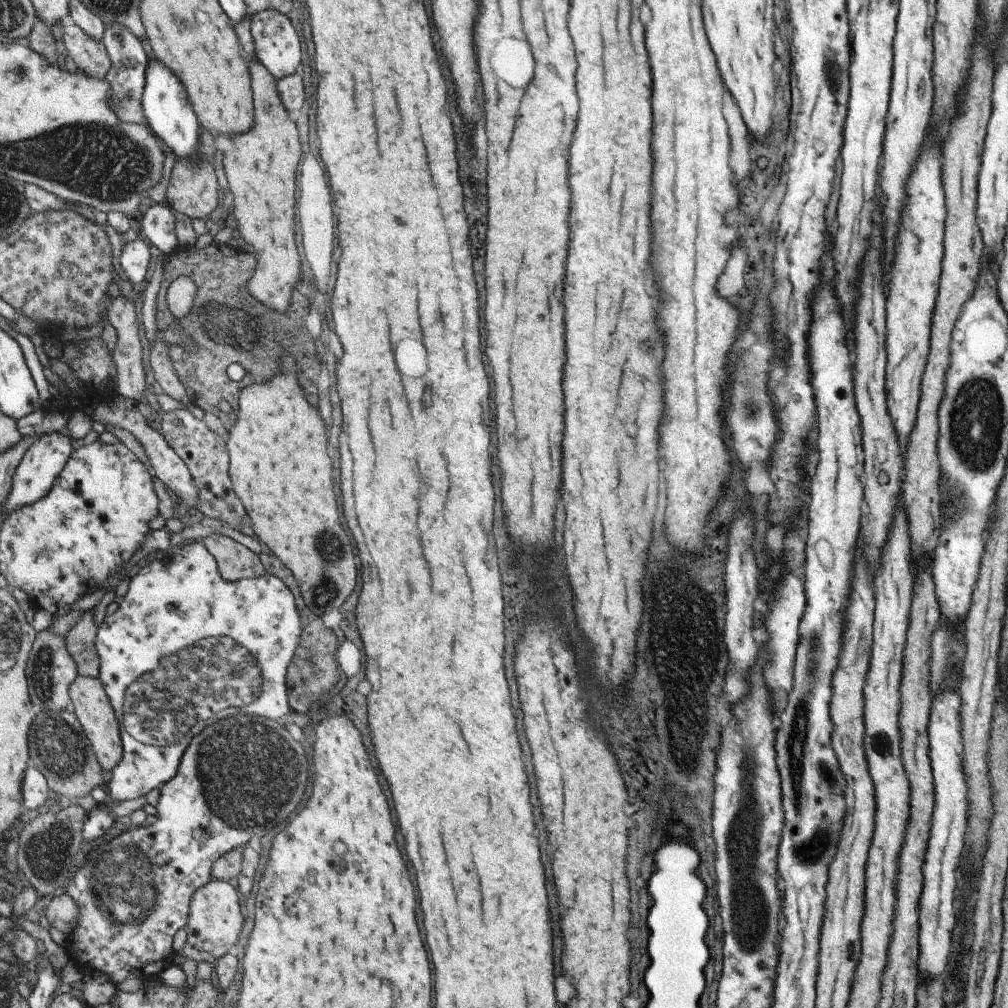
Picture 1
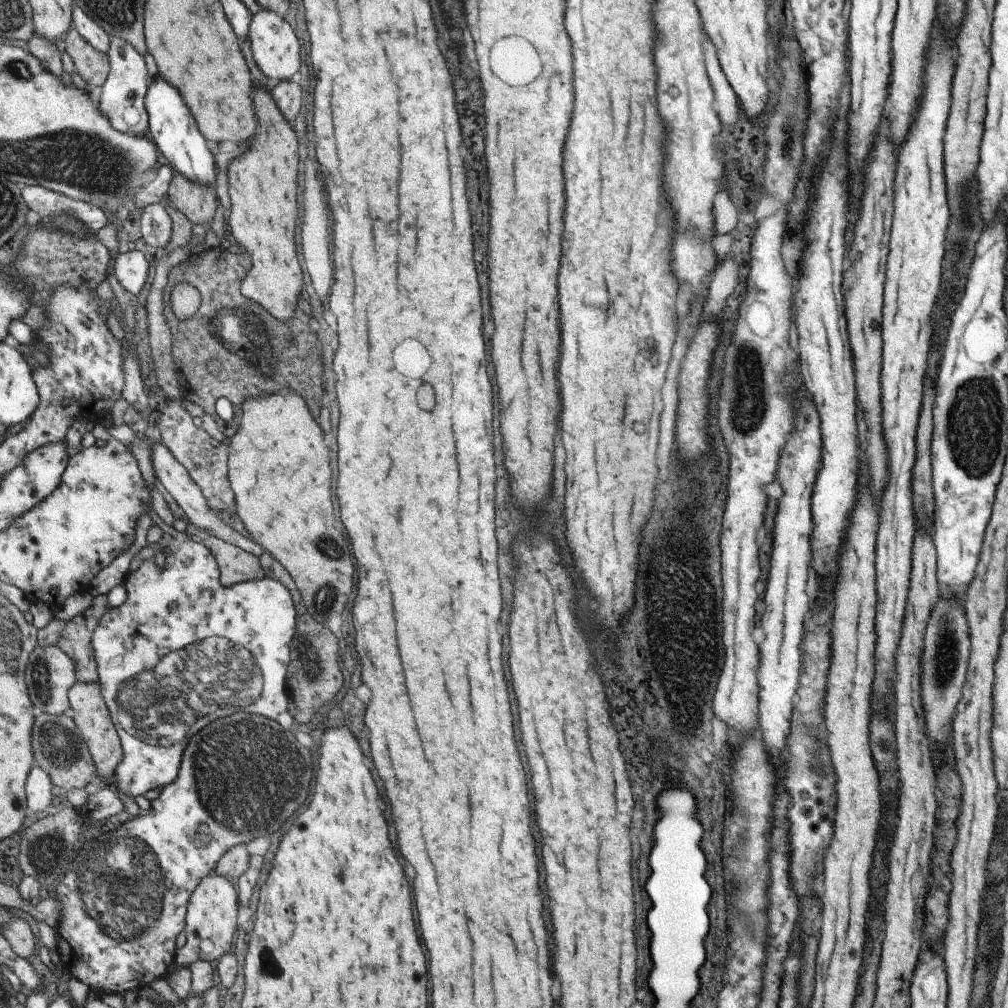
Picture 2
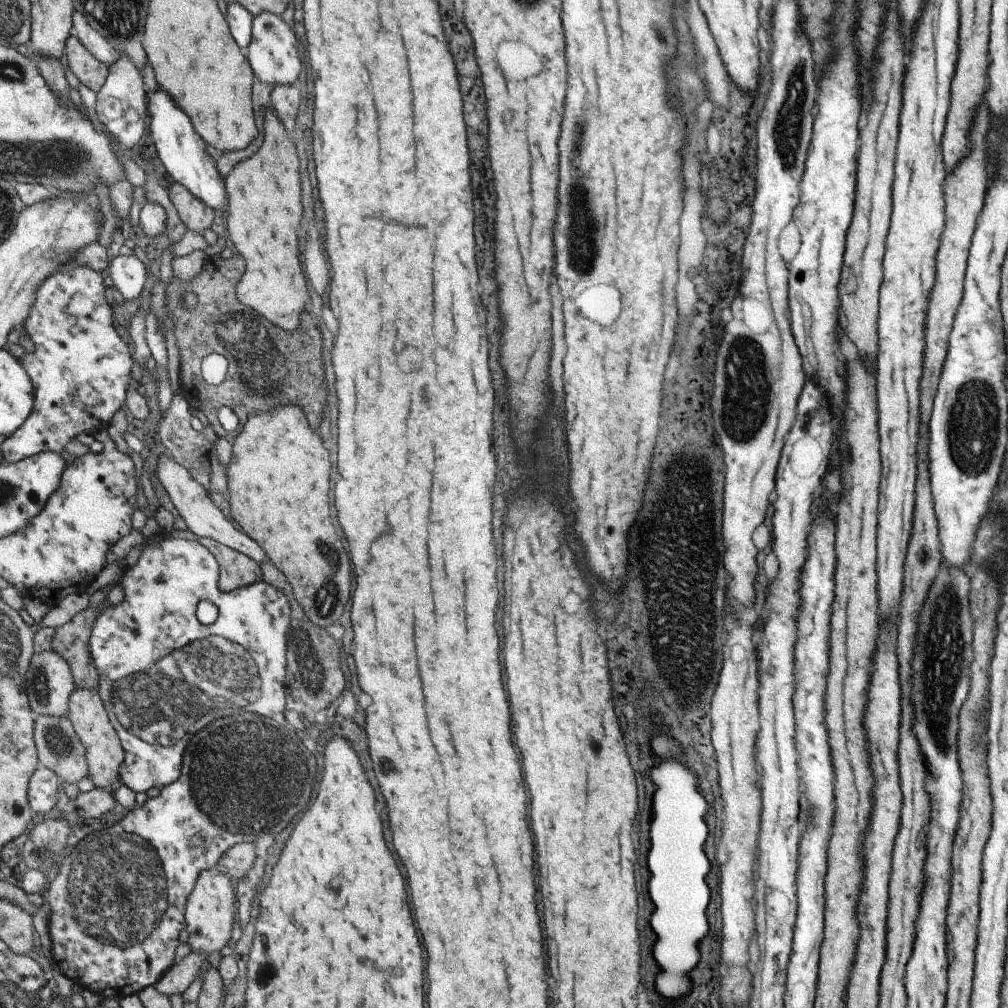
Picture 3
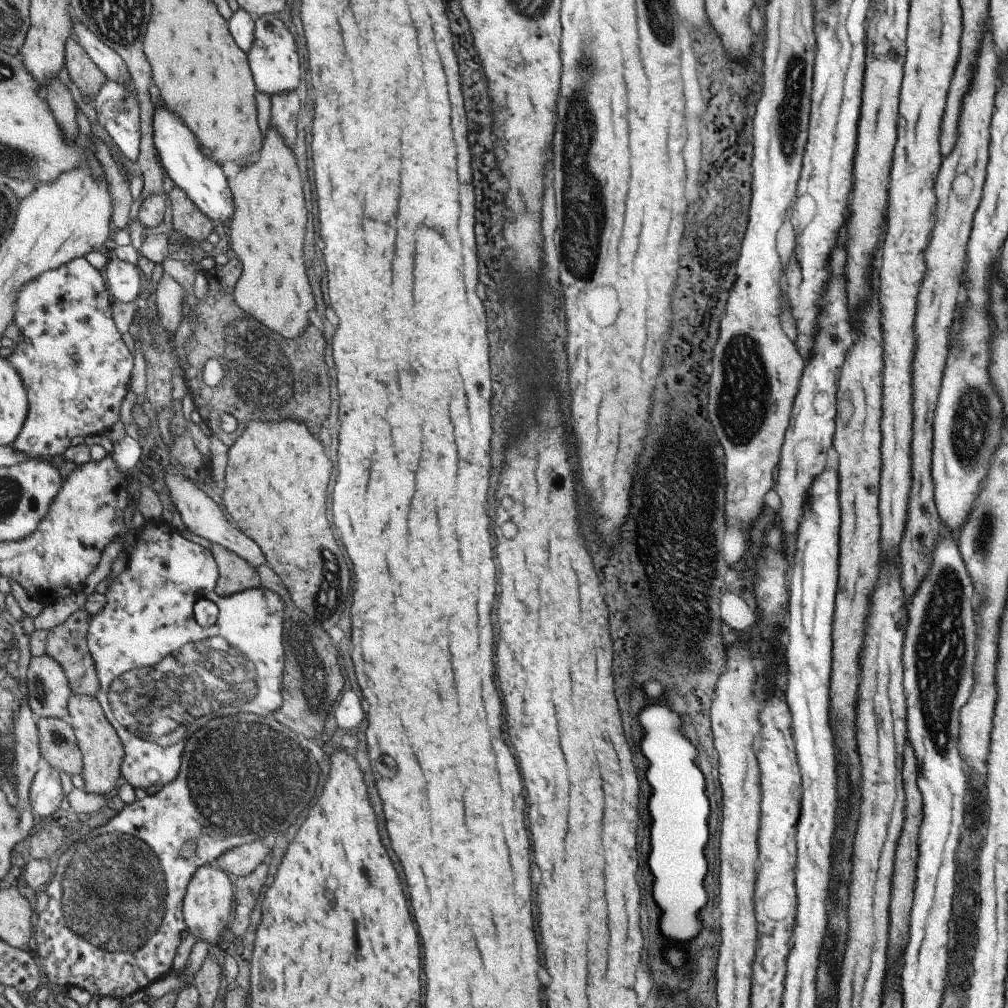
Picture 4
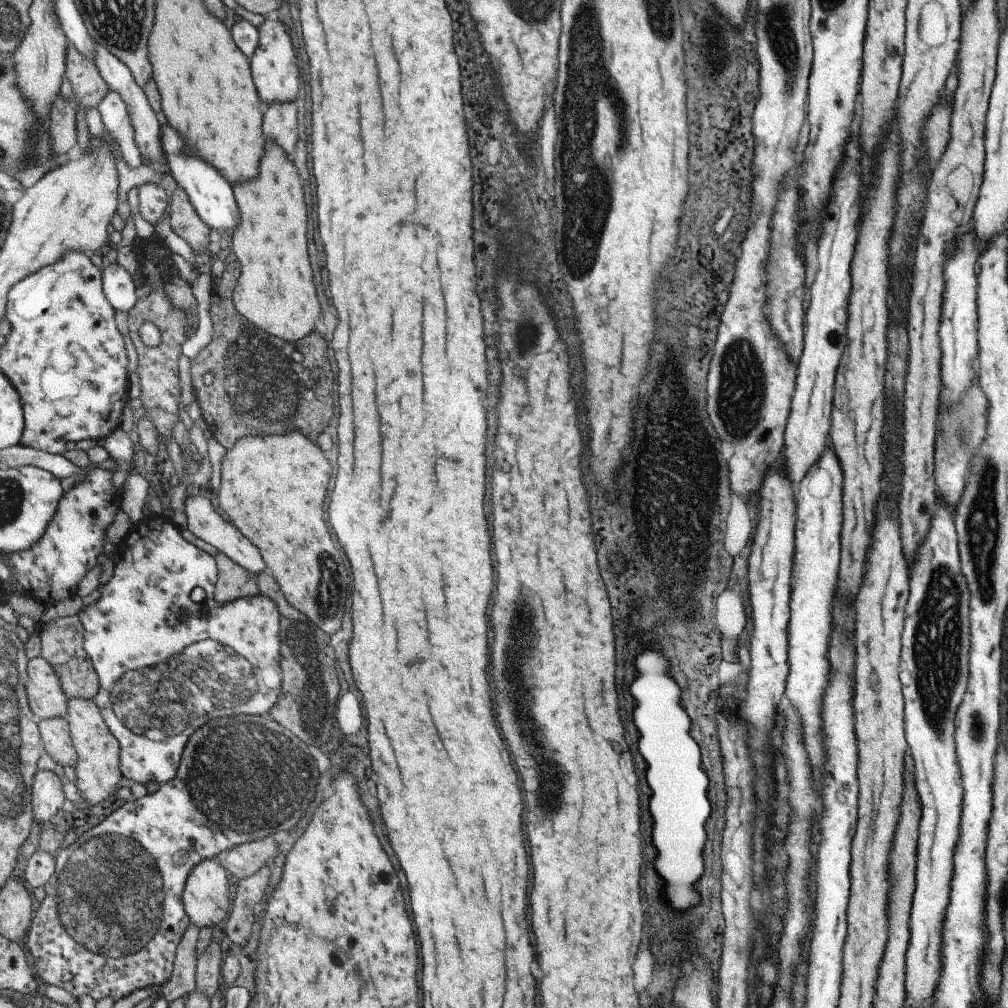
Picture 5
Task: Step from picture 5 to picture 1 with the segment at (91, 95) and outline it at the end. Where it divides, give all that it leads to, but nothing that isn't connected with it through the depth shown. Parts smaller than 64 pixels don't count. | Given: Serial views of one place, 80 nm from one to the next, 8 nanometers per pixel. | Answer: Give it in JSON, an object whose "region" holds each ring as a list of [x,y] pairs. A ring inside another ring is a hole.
{"region":[[[77,23],[63,28],[63,43],[78,70],[95,78],[105,79],[113,68],[104,39],[87,34]]]}

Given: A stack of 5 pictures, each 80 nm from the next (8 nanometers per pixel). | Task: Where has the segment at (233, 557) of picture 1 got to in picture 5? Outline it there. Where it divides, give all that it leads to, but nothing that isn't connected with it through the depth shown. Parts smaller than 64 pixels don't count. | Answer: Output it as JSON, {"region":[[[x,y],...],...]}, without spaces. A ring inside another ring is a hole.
{"region":[[[217,550],[216,561],[220,567],[220,576],[216,584],[216,599],[226,603],[241,597],[255,596],[259,590],[255,580],[249,578],[249,570]]]}

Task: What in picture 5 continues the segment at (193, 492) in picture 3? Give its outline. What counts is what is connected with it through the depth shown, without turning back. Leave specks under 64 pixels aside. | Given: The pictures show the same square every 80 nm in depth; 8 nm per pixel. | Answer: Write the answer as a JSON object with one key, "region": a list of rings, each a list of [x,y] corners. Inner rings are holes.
{"region":[[[190,491],[189,496],[186,496],[184,500],[184,512],[186,515],[186,526],[196,537],[226,554],[230,559],[239,563],[245,570],[249,570],[249,573],[257,574],[267,569],[265,562],[259,556],[257,546],[253,546],[246,536],[241,536],[240,530],[237,530],[236,527],[221,518],[221,514],[213,506],[212,495],[208,491],[199,493]]]}

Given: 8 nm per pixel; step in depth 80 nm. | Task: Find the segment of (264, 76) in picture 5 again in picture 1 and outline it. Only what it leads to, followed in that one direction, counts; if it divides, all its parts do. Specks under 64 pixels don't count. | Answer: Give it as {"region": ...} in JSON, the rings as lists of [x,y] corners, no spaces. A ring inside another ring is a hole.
{"region":[[[275,9],[252,13],[250,34],[254,56],[277,78],[297,72],[301,64],[299,38],[284,14]]]}

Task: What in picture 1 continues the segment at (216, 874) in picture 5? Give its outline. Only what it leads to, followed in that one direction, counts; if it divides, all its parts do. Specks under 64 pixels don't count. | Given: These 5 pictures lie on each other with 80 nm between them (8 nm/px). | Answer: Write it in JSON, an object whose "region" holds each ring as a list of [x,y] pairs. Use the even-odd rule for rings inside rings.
{"region":[[[212,878],[193,897],[190,919],[185,928],[187,941],[183,950],[175,954],[177,964],[179,964],[180,955],[184,954],[197,962],[207,961],[215,966],[216,962],[237,940],[237,936],[243,928],[241,924],[243,924],[243,918],[241,918],[235,890],[229,884],[225,884],[225,881]]]}

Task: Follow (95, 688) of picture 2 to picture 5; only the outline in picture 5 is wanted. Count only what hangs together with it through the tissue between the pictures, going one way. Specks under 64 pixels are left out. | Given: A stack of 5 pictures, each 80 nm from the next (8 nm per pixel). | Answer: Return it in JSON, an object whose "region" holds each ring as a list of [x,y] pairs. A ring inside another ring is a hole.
{"region":[[[69,698],[67,719],[72,730],[73,742],[80,756],[75,766],[76,784],[90,806],[99,805],[101,800],[115,794],[123,780],[119,740],[110,726],[107,726],[107,721],[93,699]]]}

